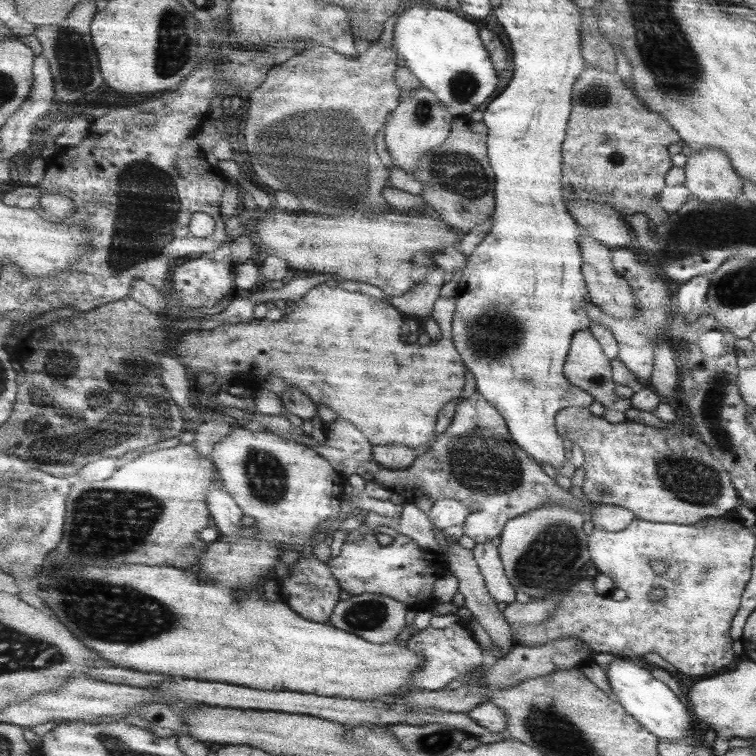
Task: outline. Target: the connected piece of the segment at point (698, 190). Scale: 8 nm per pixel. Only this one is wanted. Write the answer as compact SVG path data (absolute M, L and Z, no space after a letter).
M703 148L703 150L693 150L687 156L687 162L681 166L685 172L685 182L683 186L689 190L689 194L701 202L729 202L737 196L741 196L741 176L733 170L731 162L727 160L725 152L717 148Z

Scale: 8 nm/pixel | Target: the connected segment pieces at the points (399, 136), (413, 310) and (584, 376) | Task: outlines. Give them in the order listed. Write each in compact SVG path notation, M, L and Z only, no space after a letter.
M425 86L417 90L405 90L401 96L401 106L387 120L387 130L385 130L387 150L403 170L413 174L421 158L429 150L435 150L449 140L455 120L457 120L455 114L443 104L443 100L433 90Z
M435 270L435 272L429 272L413 290L409 290L409 294L397 296L397 298L391 296L389 302L393 304L393 308L403 312L407 318L421 320L425 316L431 316L433 306L441 296L439 292L441 292L443 284L447 284L445 272Z
M587 330L587 332L577 332L577 336L573 338L573 346L571 346L571 354L569 360L565 364L565 374L569 376L569 380L577 386L587 390L591 396L595 396L595 400L599 402L601 408L615 408L621 410L623 414L629 410L629 404L615 404L623 398L619 398L615 394L615 378L613 378L613 360L605 354L601 342L597 340L597 336Z

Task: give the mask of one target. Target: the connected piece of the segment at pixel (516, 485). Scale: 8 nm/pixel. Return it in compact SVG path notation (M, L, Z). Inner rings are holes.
M475 394L469 400L463 400L455 408L453 422L445 434L441 434L431 450L419 454L417 462L409 470L393 472L375 462L375 444L349 420L337 414L337 420L327 422L323 428L325 446L331 450L317 450L337 466L337 472L345 472L347 476L359 474L369 482L377 482L385 488L391 488L393 494L403 496L407 502L419 502L421 498L439 500L459 500L463 506L473 510L471 518L463 524L465 536L475 544L489 544L493 538L501 538L505 526L519 516L525 516L543 506L565 506L575 512L585 514L585 518L593 524L595 530L605 532L621 532L629 528L635 516L627 508L619 506L599 506L585 510L581 500L575 494L563 490L553 478L549 478L541 464L529 456L523 448L517 446L509 432L509 424L505 416L483 396Z

